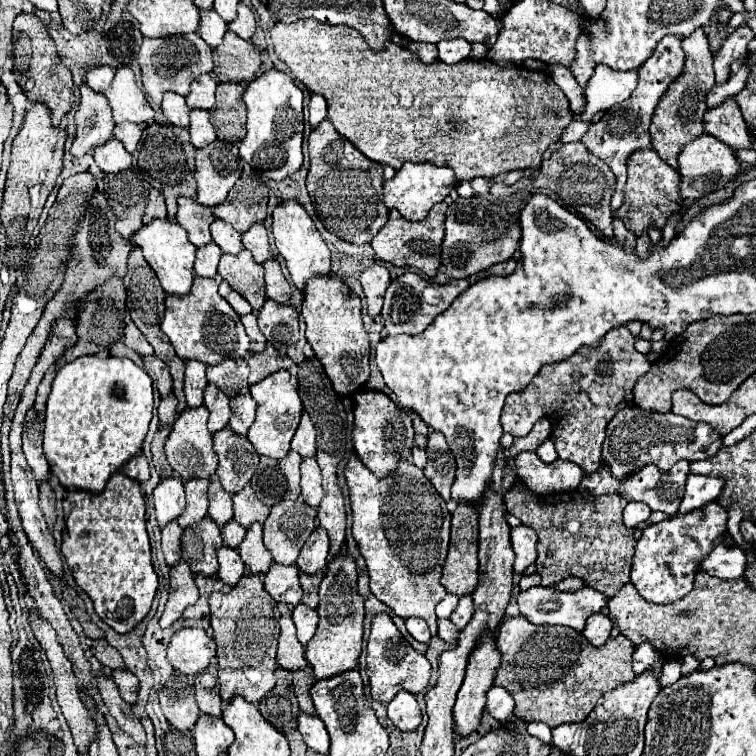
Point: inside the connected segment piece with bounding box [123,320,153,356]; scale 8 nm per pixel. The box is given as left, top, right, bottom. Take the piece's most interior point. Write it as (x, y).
(132, 337)

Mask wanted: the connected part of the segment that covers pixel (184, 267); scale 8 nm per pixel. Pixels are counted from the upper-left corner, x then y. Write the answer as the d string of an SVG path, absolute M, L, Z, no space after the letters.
M153 220L145 226L141 226L135 234L133 234L133 242L143 250L145 260L149 262L149 266L155 270L163 290L167 294L187 294L191 290L193 284L193 262L195 262L195 252L197 248L189 242L187 232L177 224L177 222L169 222L169 220Z

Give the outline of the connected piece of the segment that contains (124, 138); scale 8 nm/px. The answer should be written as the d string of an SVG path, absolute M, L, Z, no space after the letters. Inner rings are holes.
M123 122L123 124L115 124L115 130L113 130L113 136L117 140L123 142L125 150L127 152L133 152L139 144L139 138L141 138L141 128L133 122Z

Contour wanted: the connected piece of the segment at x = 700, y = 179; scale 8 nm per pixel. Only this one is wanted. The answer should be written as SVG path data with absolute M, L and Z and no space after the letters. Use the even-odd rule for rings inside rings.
M701 134L697 140L691 140L689 144L685 144L685 148L681 148L677 160L679 160L677 172L679 172L679 180L681 180L679 192L681 192L683 200L699 200L699 198L707 196L709 192L721 190L727 182L735 180L739 174L739 160L733 154L733 150L709 134Z

